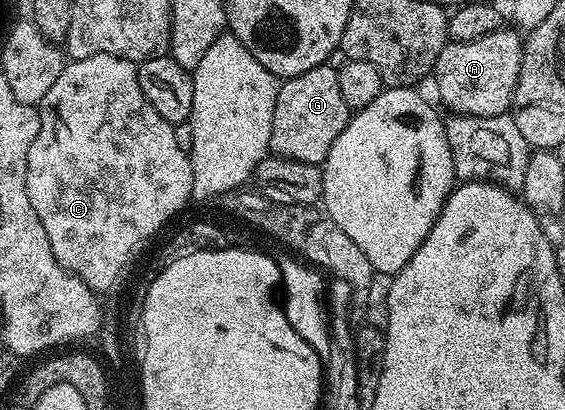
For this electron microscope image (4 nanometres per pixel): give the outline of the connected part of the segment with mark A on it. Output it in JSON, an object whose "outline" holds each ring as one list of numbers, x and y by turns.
{"outline":[[502,27,474,41,449,41,433,64,431,74,432,80,437,80,438,99,453,115,494,117,509,113,523,53,522,34,513,27]]}

